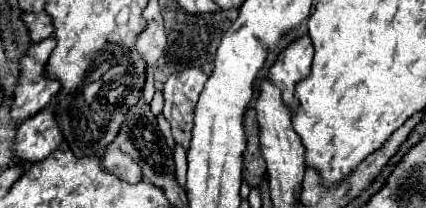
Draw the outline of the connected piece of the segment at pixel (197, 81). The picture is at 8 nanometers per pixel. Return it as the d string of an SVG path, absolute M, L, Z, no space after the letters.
M189 66L177 74L171 74L163 86L163 114L171 124L175 142L185 148L191 142L191 118L205 82L207 74L199 66Z

